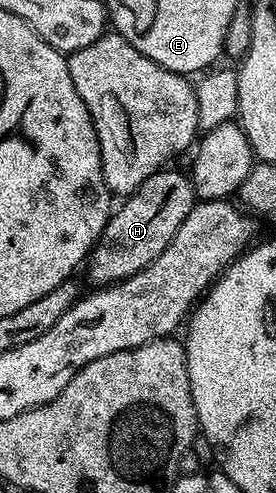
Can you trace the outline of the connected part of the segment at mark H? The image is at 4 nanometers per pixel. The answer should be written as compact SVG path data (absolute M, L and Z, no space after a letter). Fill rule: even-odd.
M162 168L155 171L134 194L128 195L121 207L114 209L109 215L109 223L103 228L96 246L91 251L89 278L98 287L122 282L138 274L147 264L151 264L167 244L179 232L179 224L187 220L187 212L191 212L195 195L193 179L188 173L180 174L173 168Z

